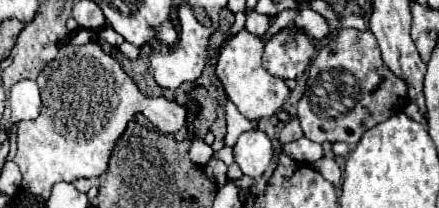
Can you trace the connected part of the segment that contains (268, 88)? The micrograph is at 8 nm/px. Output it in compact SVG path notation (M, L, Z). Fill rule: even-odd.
M243 28L221 48L221 54L219 54L219 60L215 66L215 76L223 84L227 98L249 120L269 118L271 114L275 114L281 108L281 104L289 96L289 88L285 86L285 82L281 78L275 78L273 74L269 74L263 68L263 64L261 64L263 46L265 46L263 36L251 34Z

